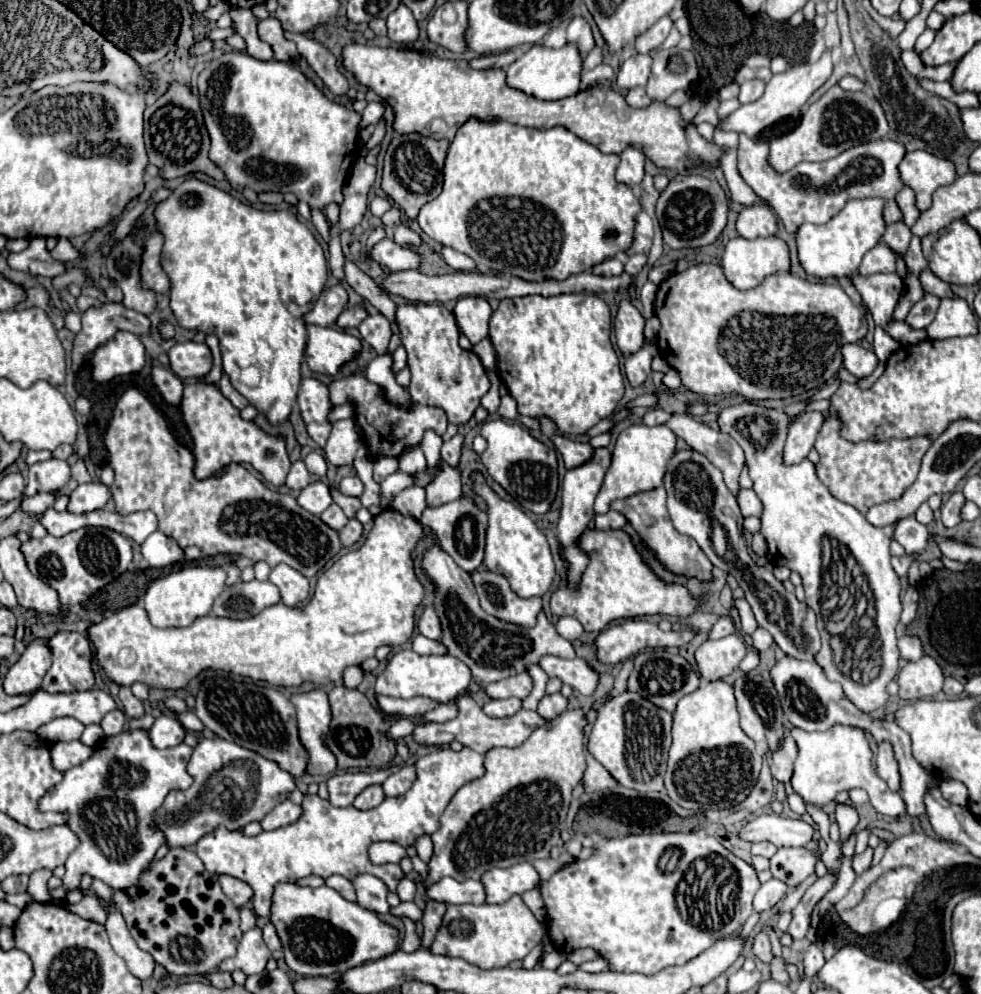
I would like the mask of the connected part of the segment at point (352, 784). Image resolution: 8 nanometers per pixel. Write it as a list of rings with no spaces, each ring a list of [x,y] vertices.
[[[391,766],[391,768],[376,769],[371,772],[350,768],[345,772],[337,773],[327,780],[329,802],[333,806],[351,806],[355,796],[363,792],[369,784],[383,784],[387,776],[399,770],[400,766]]]

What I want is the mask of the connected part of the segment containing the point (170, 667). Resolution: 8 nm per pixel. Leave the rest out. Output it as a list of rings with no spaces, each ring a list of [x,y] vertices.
[[[389,508],[389,510],[383,510],[381,514],[377,514],[373,518],[373,528],[371,532],[367,534],[367,540],[363,542],[361,548],[357,550],[351,550],[347,554],[343,554],[329,570],[325,570],[315,586],[315,594],[311,598],[311,602],[307,602],[305,606],[301,608],[289,608],[285,604],[275,604],[275,606],[269,606],[265,608],[263,612],[259,612],[257,616],[253,618],[247,618],[247,620],[225,620],[225,618],[219,618],[219,616],[203,616],[203,618],[197,618],[191,626],[187,628],[155,628],[151,622],[149,622],[149,616],[147,612],[133,604],[129,608],[123,608],[119,612],[113,612],[111,616],[103,618],[99,624],[93,624],[89,628],[89,636],[97,648],[97,662],[99,666],[103,666],[103,670],[107,672],[107,676],[117,682],[119,686],[131,686],[135,682],[143,682],[147,686],[155,686],[155,688],[183,688],[189,684],[191,678],[195,678],[203,668],[213,668],[213,670],[223,670],[223,672],[233,672],[233,674],[239,674],[239,676],[247,676],[247,678],[253,678],[253,680],[263,680],[263,682],[269,682],[273,686],[285,686],[285,688],[293,688],[293,686],[301,686],[301,682],[315,682],[317,686],[327,686],[327,684],[333,684],[339,680],[339,670],[341,670],[341,676],[343,676],[343,670],[349,668],[349,666],[355,666],[355,664],[361,664],[365,658],[373,658],[375,656],[375,650],[379,646],[401,646],[405,644],[411,636],[413,636],[413,630],[415,630],[415,610],[417,606],[423,602],[423,596],[425,596],[425,590],[415,574],[415,566],[413,566],[413,550],[417,546],[417,542],[425,536],[423,532],[423,526],[411,518],[411,516],[403,516],[399,514],[397,510]]]

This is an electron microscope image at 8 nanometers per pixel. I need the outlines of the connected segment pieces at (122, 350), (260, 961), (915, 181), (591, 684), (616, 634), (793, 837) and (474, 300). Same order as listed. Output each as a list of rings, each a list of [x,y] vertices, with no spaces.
[[[117,332],[113,340],[93,352],[93,378],[109,382],[115,376],[139,372],[145,366],[145,346],[131,332]]]
[[[253,928],[249,932],[243,934],[239,946],[237,946],[237,954],[233,958],[227,958],[219,964],[219,970],[231,972],[231,970],[239,970],[243,974],[259,974],[265,970],[267,960],[271,958],[271,950],[267,948],[267,944],[263,942],[263,934],[259,928]]]
[[[923,150],[905,154],[899,164],[899,176],[901,182],[915,192],[915,206],[919,212],[925,212],[931,206],[931,196],[939,186],[953,184],[957,178],[949,160],[941,160]]]
[[[543,656],[539,666],[549,674],[561,678],[571,688],[577,688],[583,696],[589,696],[597,688],[597,674],[589,668],[589,664],[581,658],[559,658],[559,656]]]
[[[625,620],[617,626],[605,628],[595,638],[595,654],[603,664],[619,664],[635,656],[643,648],[683,646],[695,636],[693,630],[661,632],[657,624],[645,620]]]
[[[763,814],[757,816],[755,820],[747,822],[741,832],[739,838],[745,842],[771,842],[777,848],[781,846],[807,846],[813,838],[815,828],[803,820],[795,820],[795,818],[785,818],[785,816],[777,816],[777,814]]]
[[[479,296],[459,298],[453,314],[459,328],[469,338],[471,344],[477,344],[489,336],[489,318],[493,310],[485,298],[479,298]]]

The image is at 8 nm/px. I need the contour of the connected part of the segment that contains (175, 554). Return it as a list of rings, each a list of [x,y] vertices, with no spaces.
[[[155,530],[147,536],[147,540],[141,544],[141,554],[153,568],[163,568],[175,562],[185,562],[183,550],[175,540],[169,540],[163,532]]]

